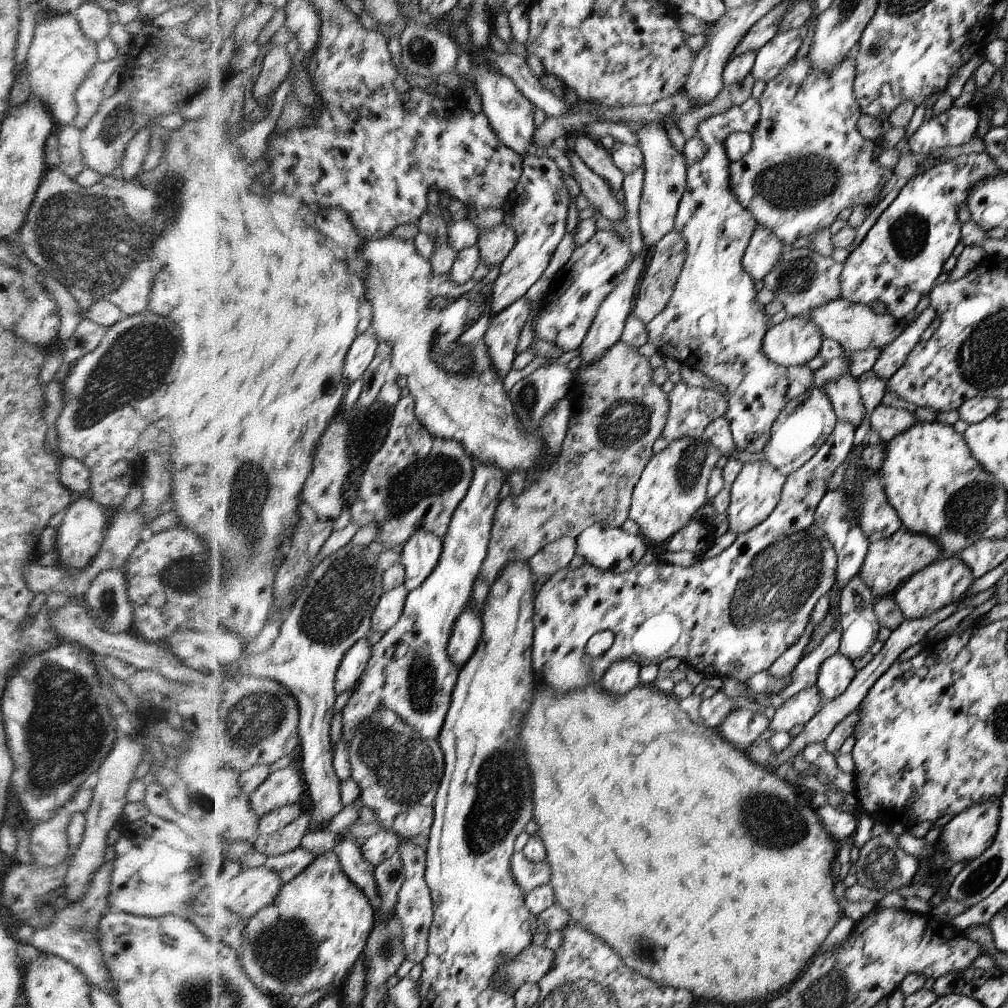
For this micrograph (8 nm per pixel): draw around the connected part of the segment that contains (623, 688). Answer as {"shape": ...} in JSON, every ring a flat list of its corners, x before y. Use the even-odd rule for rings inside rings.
{"shape":[[618,660,602,676,602,690,614,696,624,696,640,685,641,667,632,660]]}

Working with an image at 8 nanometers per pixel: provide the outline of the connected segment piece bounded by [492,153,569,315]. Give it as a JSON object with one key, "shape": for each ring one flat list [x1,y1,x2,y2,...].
{"shape":[[546,153,537,156,535,154,526,155,523,158,523,170,521,181,517,188,510,194,508,201,502,207,504,210,504,222,506,226,513,228,518,236,518,242,509,257,499,266,500,274,494,282,492,288,493,302,492,312,499,314,514,302,521,300,528,288,542,276,546,270,550,256,554,254,556,246,564,238,566,229,566,210,568,210,568,190,569,188,560,178,560,168,553,158]]}

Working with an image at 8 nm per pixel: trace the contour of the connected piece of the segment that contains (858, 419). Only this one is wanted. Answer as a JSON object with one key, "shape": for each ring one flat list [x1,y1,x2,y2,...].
{"shape":[[844,376,834,382,826,382,826,386,822,386,822,390,833,403,837,420,850,422,855,429,862,424,862,420,866,418,866,408,862,404,856,379,852,376]]}

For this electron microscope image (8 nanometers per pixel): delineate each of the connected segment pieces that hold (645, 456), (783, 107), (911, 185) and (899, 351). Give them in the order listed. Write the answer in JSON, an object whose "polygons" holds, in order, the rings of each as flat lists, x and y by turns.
{"polygons":[[[616,342,610,350,606,350,598,360,594,360,592,364,581,364,574,373,573,388,571,393,571,403,573,404,572,412,570,412,570,419,568,420,568,430,566,430,566,437,563,441,563,452,559,455,557,461,551,466,548,471,544,472,536,480,535,484,529,484,524,488,521,494,512,494,504,498,498,506,497,513,494,514,494,529,493,538,490,540,490,547,487,550,485,561,482,562,481,574,483,580,489,588,501,576,502,570,506,566,510,566,512,562,529,562,546,544,558,541,558,538,576,539,582,532,588,529,591,525,599,524,607,527,622,527,626,518,629,518,630,506,633,502,633,491,637,487,637,483,641,479,646,466,649,465,650,458,653,458,653,445,656,440,664,433,665,426,668,424,668,402,669,396,662,392,662,388,654,384,652,380,652,368,648,364,648,360,644,356,640,356,636,352,634,346,629,346,624,342]],[[858,46,850,48,848,56,844,58,844,62,836,68,832,68,830,72,818,72,812,64,810,64,810,58,804,56,802,59,792,58,780,72,774,80,766,82,764,92,762,96,757,100,761,106,761,121,752,133,752,148,746,154,744,158,740,158,737,162,730,163,730,188,732,192,736,194,738,201,746,208,746,210,752,212,753,217,757,220,757,225,766,226,770,228,772,233,784,243,785,246,791,246,796,240,801,237,814,234,816,230,824,230,824,228,830,228,832,224,838,218,839,213,846,209,854,209,858,205,863,205,865,208,869,206,876,206,880,202,878,199,881,189,885,183,894,179,894,168,888,168,882,166,879,163,876,156,876,149,879,145,875,141,866,140,866,136,862,136,862,132,858,132,858,120,862,116,861,107,856,102,856,96,854,95,854,80,856,78,856,55,858,54]],[[990,151,982,154,966,154,940,163,934,167,924,168,921,173,910,178,902,187,898,196,888,206,876,224,870,228,864,240,860,240,857,246,850,251,848,259,843,263,841,273,842,297,848,302,861,303,871,307,874,301,882,302,886,306,888,314,903,321,906,314,914,312,921,299,930,294,934,288,934,280,942,274,944,262,950,258,954,248,960,242,960,220,958,220,958,206,964,202,964,196,968,196,970,188,977,179,990,178,1001,174,997,162,992,158]],[[931,305,928,306,901,336,883,348,880,358,873,367,878,378,889,380,904,366,906,356,914,350,914,346,920,344,923,332,932,324,936,316,936,310]]]}

